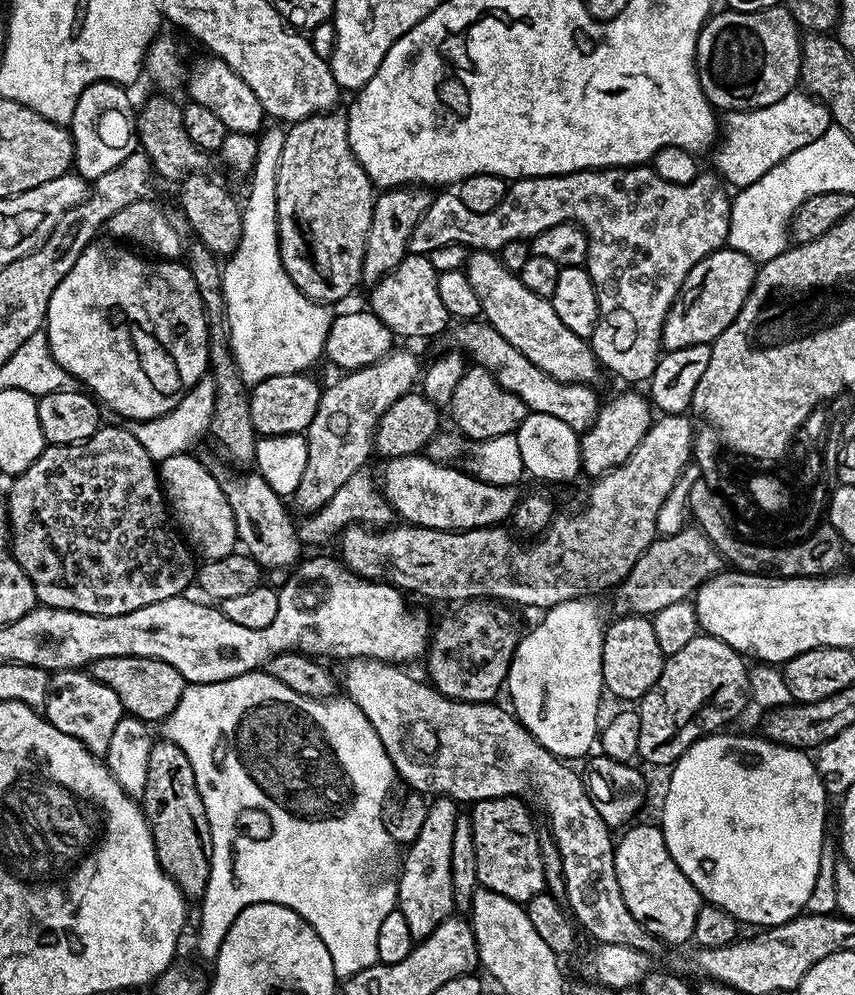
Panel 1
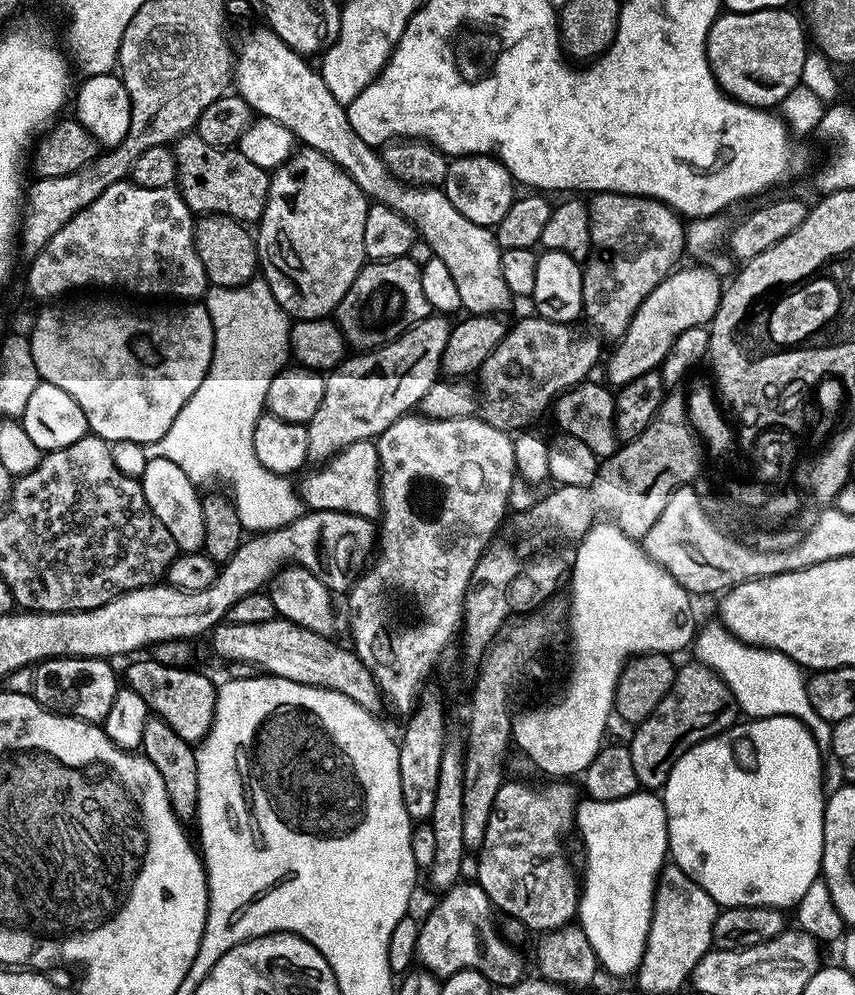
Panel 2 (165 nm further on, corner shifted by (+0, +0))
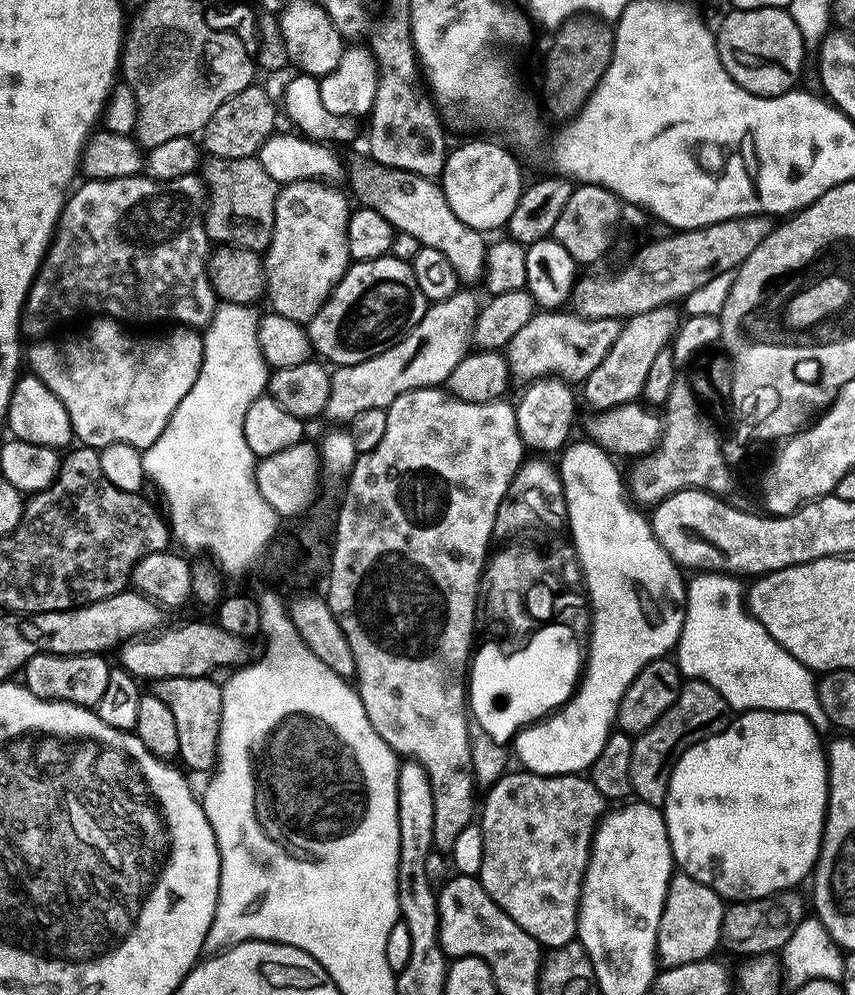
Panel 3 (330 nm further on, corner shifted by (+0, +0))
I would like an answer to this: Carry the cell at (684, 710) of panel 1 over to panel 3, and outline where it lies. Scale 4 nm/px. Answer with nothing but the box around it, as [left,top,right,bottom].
[632,679,730,809]

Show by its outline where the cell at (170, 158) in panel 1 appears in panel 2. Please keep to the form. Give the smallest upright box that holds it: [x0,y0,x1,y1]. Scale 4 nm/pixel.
[174,134,270,222]

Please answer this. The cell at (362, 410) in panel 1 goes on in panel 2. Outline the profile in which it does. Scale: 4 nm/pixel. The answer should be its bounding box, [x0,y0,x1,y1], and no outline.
[306,314,454,458]

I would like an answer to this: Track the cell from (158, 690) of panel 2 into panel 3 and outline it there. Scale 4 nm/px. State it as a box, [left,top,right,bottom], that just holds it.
[154,676,222,773]

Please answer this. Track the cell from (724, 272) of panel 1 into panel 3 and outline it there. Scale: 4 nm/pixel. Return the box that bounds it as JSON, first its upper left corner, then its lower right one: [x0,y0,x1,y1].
[583,306,682,410]

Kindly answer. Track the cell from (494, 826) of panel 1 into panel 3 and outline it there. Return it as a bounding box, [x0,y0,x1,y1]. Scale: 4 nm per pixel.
[478,770,606,949]

